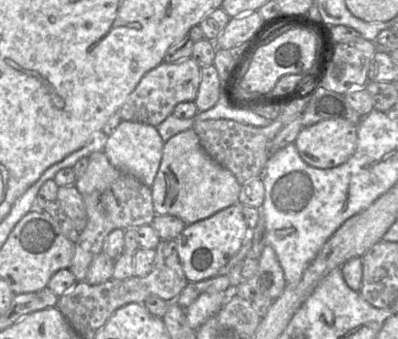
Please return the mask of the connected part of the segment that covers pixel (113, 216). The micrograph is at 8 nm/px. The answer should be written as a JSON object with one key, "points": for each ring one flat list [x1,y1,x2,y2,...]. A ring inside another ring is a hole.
{"points":[[102,150,92,153,88,159,85,173,74,184,83,197,87,213,87,224,75,242,75,252,69,267,78,282,86,281,89,266,102,253,107,235,115,229,138,228,151,224,156,216,150,187,114,167]]}

